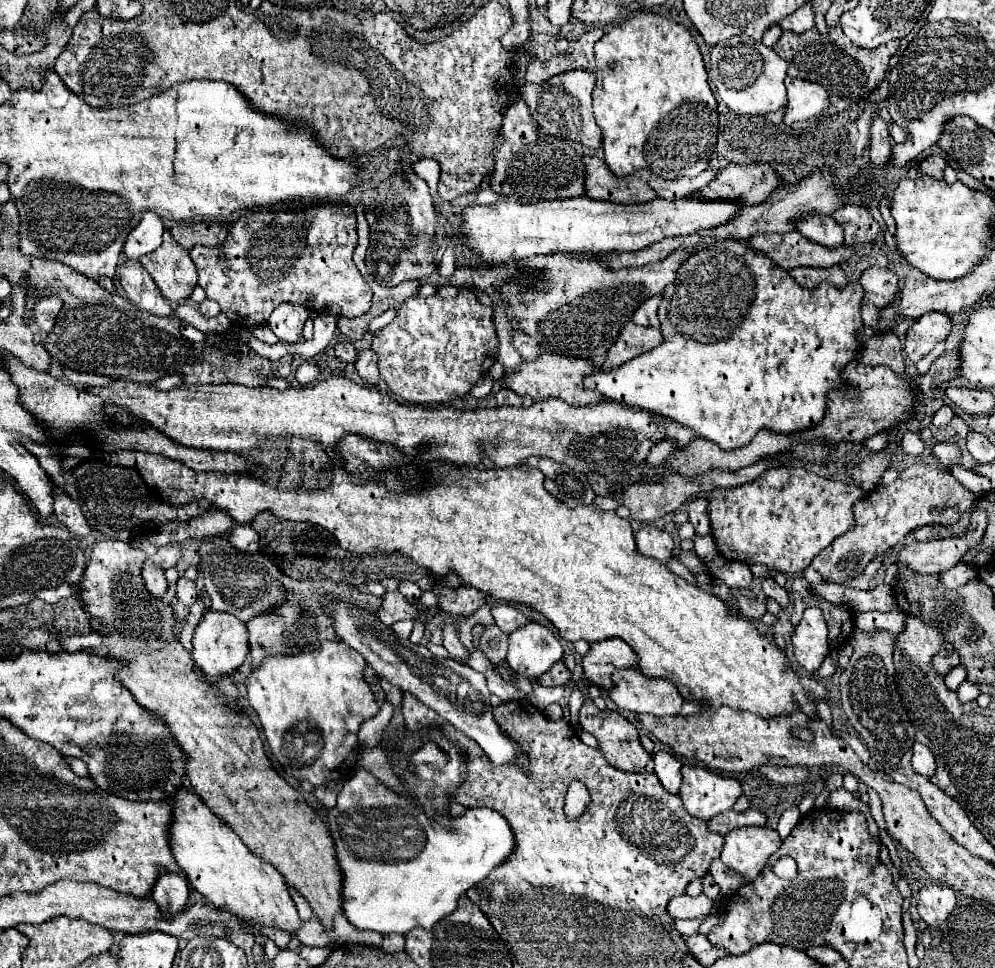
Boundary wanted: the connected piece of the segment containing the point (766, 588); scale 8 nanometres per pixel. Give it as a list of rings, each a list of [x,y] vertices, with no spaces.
[[[765,577],[763,583],[761,583],[761,589],[763,589],[763,593],[765,593],[767,597],[775,599],[783,609],[789,605],[789,593],[787,593],[783,587],[779,587],[773,577]]]

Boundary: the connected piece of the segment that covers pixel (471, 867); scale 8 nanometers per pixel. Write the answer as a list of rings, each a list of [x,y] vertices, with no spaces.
[[[357,769],[357,771],[351,775],[351,779],[347,779],[345,787],[341,789],[341,793],[339,793],[339,797],[337,797],[337,805],[335,805],[333,809],[329,809],[329,821],[327,821],[327,827],[329,827],[329,831],[331,831],[333,839],[335,839],[337,859],[339,859],[339,863],[341,863],[341,871],[343,871],[343,875],[345,875],[343,911],[345,911],[347,919],[349,919],[355,927],[359,927],[359,929],[371,929],[371,931],[379,931],[379,933],[383,933],[383,935],[387,935],[387,933],[405,935],[405,933],[409,933],[413,927],[431,929],[439,919],[447,917],[449,913],[453,913],[453,911],[459,907],[459,899],[461,899],[471,887],[477,887],[479,883],[483,883],[483,881],[489,877],[489,873],[491,873],[495,867],[503,865],[503,863],[513,855],[513,851],[515,851],[515,833],[513,833],[509,821],[507,821],[503,815],[499,815],[497,811],[493,811],[493,809],[485,809],[485,807],[483,807],[483,809],[467,809],[465,815],[453,817],[449,825],[451,825],[451,831],[447,831],[441,823],[431,821],[431,819],[425,815],[425,811],[423,811],[421,807],[413,805],[409,799],[405,799],[405,797],[397,795],[395,791],[387,789],[385,785],[381,785],[381,783],[379,783],[371,773],[367,773],[365,769]]]

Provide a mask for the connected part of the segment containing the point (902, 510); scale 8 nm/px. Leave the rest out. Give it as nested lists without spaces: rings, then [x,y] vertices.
[[[913,465],[901,471],[895,483],[877,487],[865,499],[855,503],[855,529],[837,537],[825,547],[811,567],[831,583],[845,583],[861,575],[867,563],[881,551],[895,547],[907,533],[925,525],[953,525],[963,513],[975,509],[979,497],[961,485],[951,473],[937,471],[933,465]]]

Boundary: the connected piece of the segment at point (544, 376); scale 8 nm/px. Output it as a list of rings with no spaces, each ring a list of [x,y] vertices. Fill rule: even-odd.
[[[543,353],[537,361],[521,363],[521,371],[503,377],[503,385],[507,389],[513,389],[520,397],[530,396],[533,401],[557,397],[567,401],[569,405],[593,405],[593,403],[607,401],[605,395],[583,387],[583,379],[597,369],[601,367],[597,367],[591,359],[575,359],[575,357],[561,357],[555,353]]]

